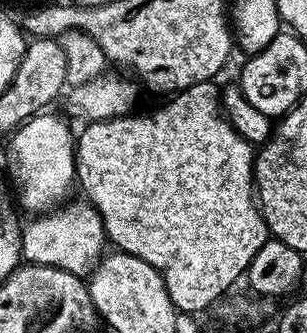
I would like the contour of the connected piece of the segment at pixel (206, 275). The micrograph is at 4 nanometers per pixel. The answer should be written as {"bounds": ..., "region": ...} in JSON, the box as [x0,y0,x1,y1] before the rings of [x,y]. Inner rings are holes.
{"bounds":[75,80,271,315],"region":[[[216,80],[195,83],[189,89],[183,89],[180,93],[170,96],[169,101],[162,109],[154,113],[141,113],[128,117],[116,117],[106,121],[90,121],[84,126],[85,129],[75,141],[75,160],[77,163],[77,175],[75,178],[79,189],[86,193],[88,204],[97,210],[101,222],[105,228],[105,236],[110,242],[113,241],[118,250],[130,253],[155,267],[161,273],[165,281],[167,295],[171,295],[171,303],[178,313],[191,313],[200,315],[205,308],[216,306],[230,292],[229,289],[237,280],[246,276],[251,259],[255,259],[255,251],[263,247],[263,243],[270,240],[271,234],[265,221],[261,218],[258,202],[255,200],[255,182],[253,180],[253,163],[255,160],[254,146],[243,140],[233,130],[231,123],[225,118],[221,108],[219,85]]]}

